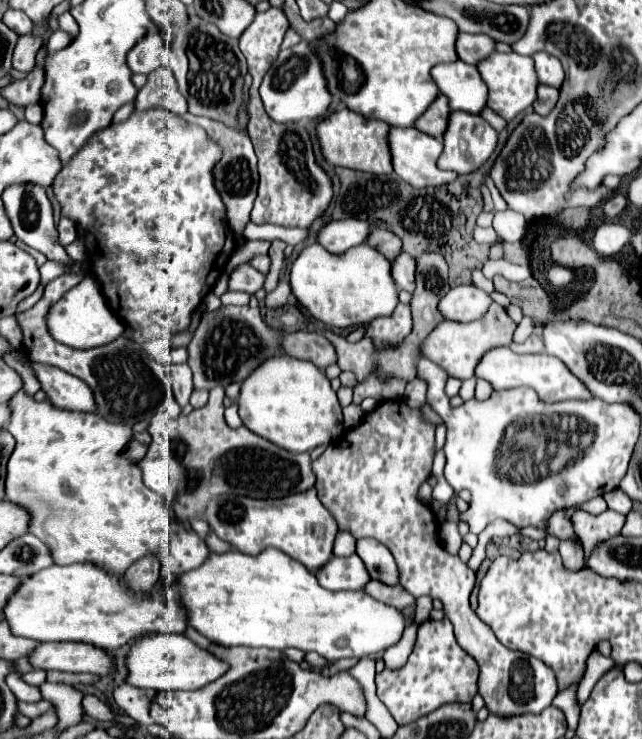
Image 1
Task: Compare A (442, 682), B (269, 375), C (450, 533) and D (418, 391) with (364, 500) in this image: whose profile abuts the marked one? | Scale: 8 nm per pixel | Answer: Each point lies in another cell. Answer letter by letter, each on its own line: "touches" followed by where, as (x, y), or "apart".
A: touches (453, 633)
B: touches (337, 440)
C: touches (442, 544)
D: touches (410, 404)

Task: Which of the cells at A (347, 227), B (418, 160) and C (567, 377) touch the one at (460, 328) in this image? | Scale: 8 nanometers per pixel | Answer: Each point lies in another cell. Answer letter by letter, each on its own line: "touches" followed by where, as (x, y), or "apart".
A: apart
B: apart
C: touches (486, 352)

